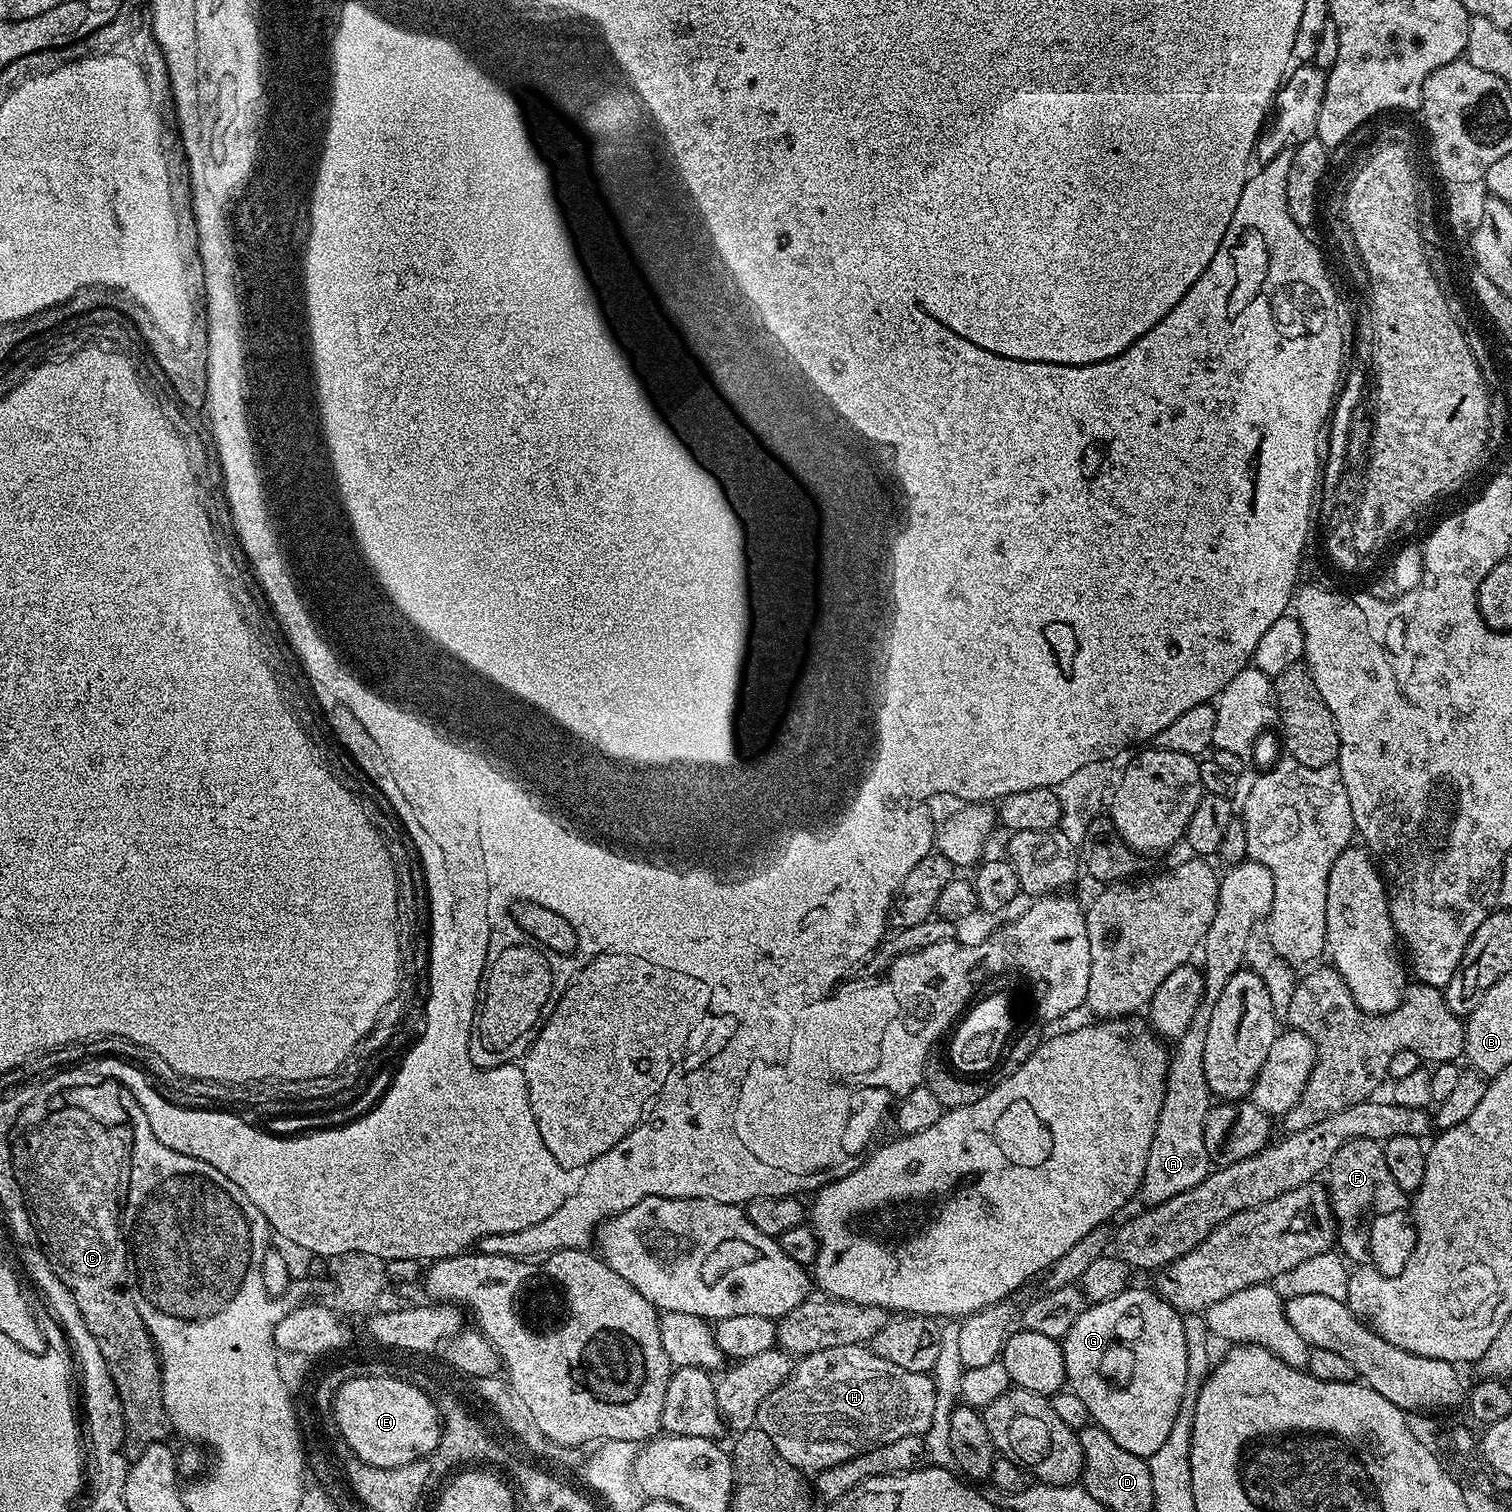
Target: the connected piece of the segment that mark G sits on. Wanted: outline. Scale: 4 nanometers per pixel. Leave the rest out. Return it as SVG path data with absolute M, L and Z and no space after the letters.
M1130 1286L1114 1298L1085 1307L1063 1336L1062 1343L1067 1387L1086 1402L1086 1410L1090 1410L1093 1421L1106 1430L1122 1450L1147 1458L1170 1438L1170 1430L1178 1418L1186 1383L1187 1352L1181 1313L1159 1291L1147 1292L1136 1287Z

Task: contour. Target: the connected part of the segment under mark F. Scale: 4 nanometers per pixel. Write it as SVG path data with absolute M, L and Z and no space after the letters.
M1381 1141L1346 1142L1346 1146L1334 1154L1327 1180L1328 1188L1332 1191L1332 1212L1336 1215L1334 1228L1338 1233L1339 1251L1353 1265L1371 1266L1378 1268L1384 1276L1397 1276L1402 1260L1391 1256L1388 1251L1392 1243L1400 1244L1404 1240L1404 1216L1400 1211L1403 1208L1405 1211L1406 1193L1398 1186L1398 1182L1394 1182L1390 1166L1386 1166L1386 1154Z

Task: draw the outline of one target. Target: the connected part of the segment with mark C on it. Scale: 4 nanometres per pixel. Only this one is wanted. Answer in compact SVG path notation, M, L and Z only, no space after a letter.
M60 1106L60 1109L49 1111L44 1121L36 1127L30 1129L24 1136L18 1138L15 1145L12 1146L12 1165L14 1166L14 1174L18 1178L18 1186L24 1195L24 1201L28 1207L28 1212L32 1216L32 1225L36 1227L39 1247L44 1247L46 1263L52 1273L57 1276L60 1281L70 1290L70 1294L74 1294L74 1298L78 1302L78 1310L82 1314L82 1318L86 1318L86 1326L90 1330L90 1334L94 1334L94 1338L98 1342L98 1350L102 1350L102 1358L106 1358L106 1370L110 1370L110 1378L114 1378L114 1386L118 1390L118 1398L122 1402L122 1414L124 1415L124 1447L122 1449L125 1456L135 1458L142 1454L142 1450L146 1450L155 1444L163 1444L169 1439L170 1425L168 1415L166 1414L166 1406L162 1402L162 1378L160 1377L160 1357L156 1354L156 1346L152 1343L152 1335L146 1330L146 1326L142 1322L142 1314L138 1314L138 1310L132 1301L132 1293L126 1287L129 1283L130 1276L126 1271L128 1262L128 1245L124 1243L124 1234L122 1231L122 1201L125 1199L128 1183L130 1182L130 1166L132 1165L132 1130L127 1123L116 1126L106 1126L97 1119L90 1118L83 1110Z

